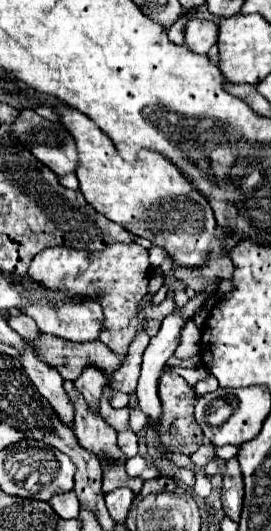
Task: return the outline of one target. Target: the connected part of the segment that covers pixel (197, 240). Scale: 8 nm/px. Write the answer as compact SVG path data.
M60 107L56 113L76 139L80 153L76 177L82 195L96 211L120 223L132 235L146 237L152 245L166 249L168 257L180 267L196 269L210 259L210 243L216 229L214 213L206 197L200 195L166 157L142 151L136 165L126 163L118 155L112 139L102 133L92 119L70 107Z

